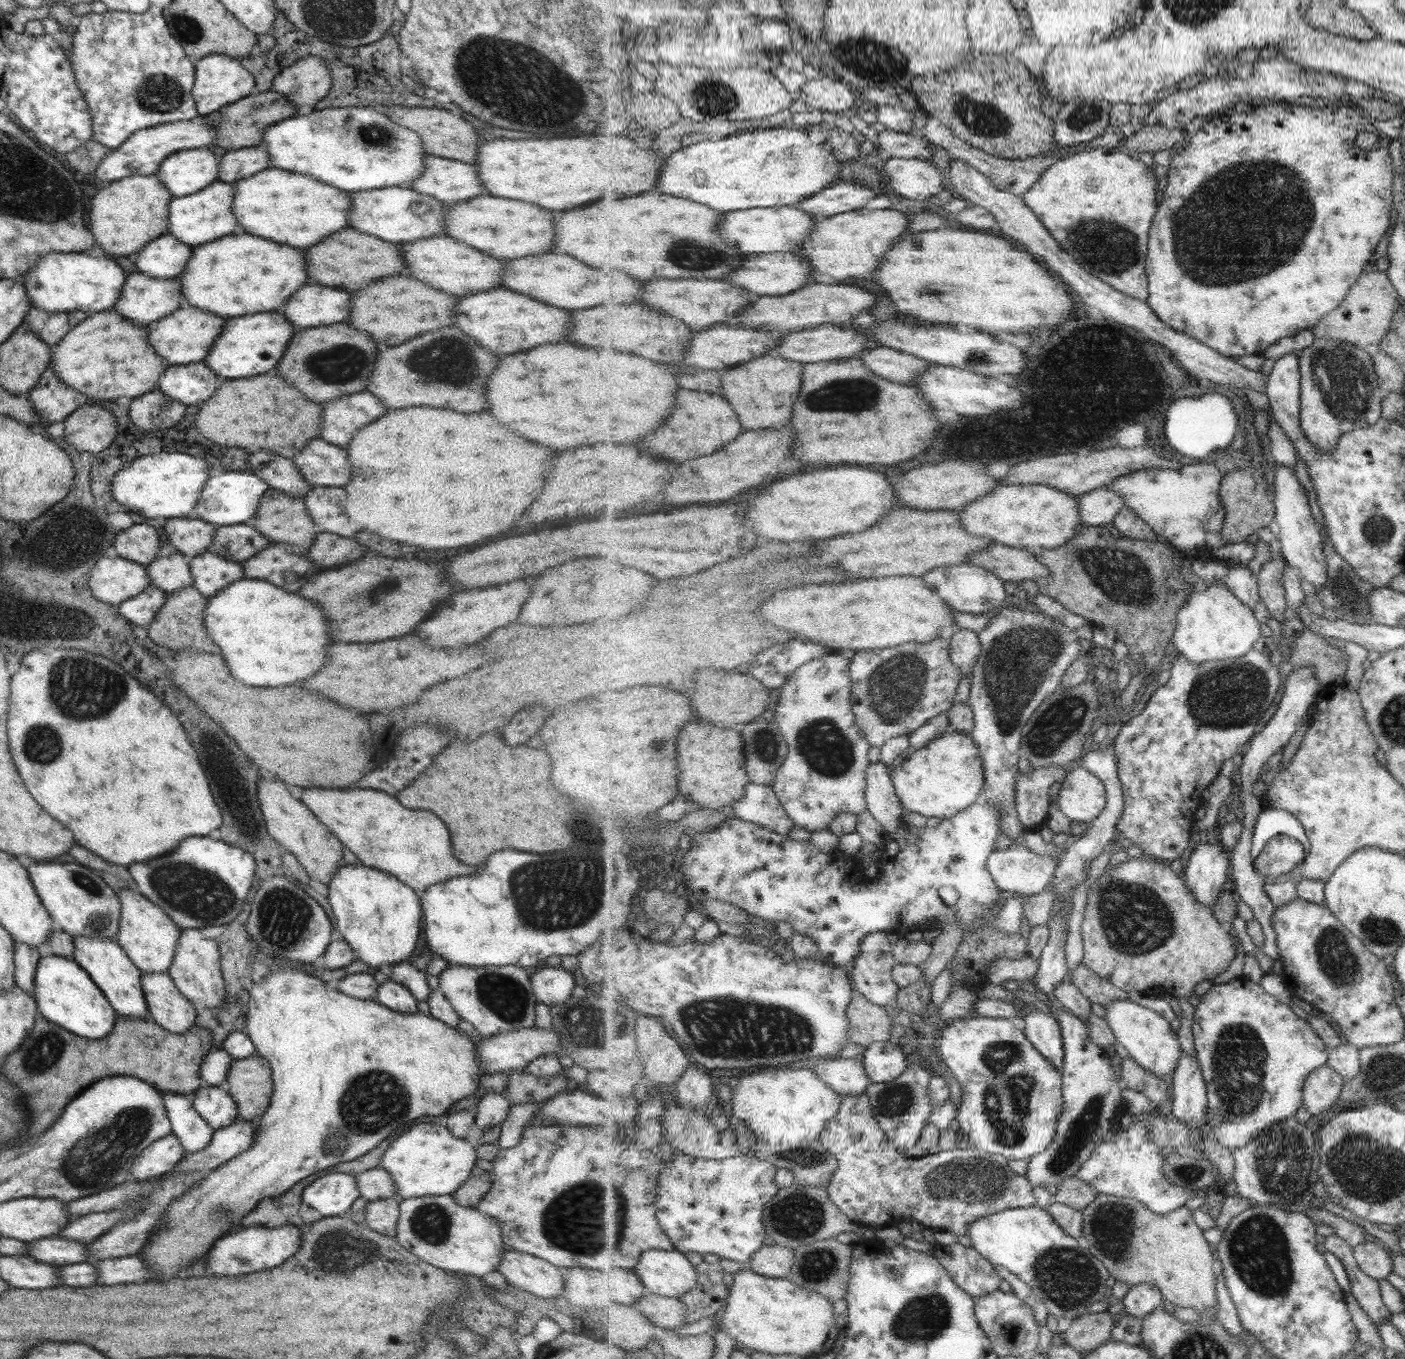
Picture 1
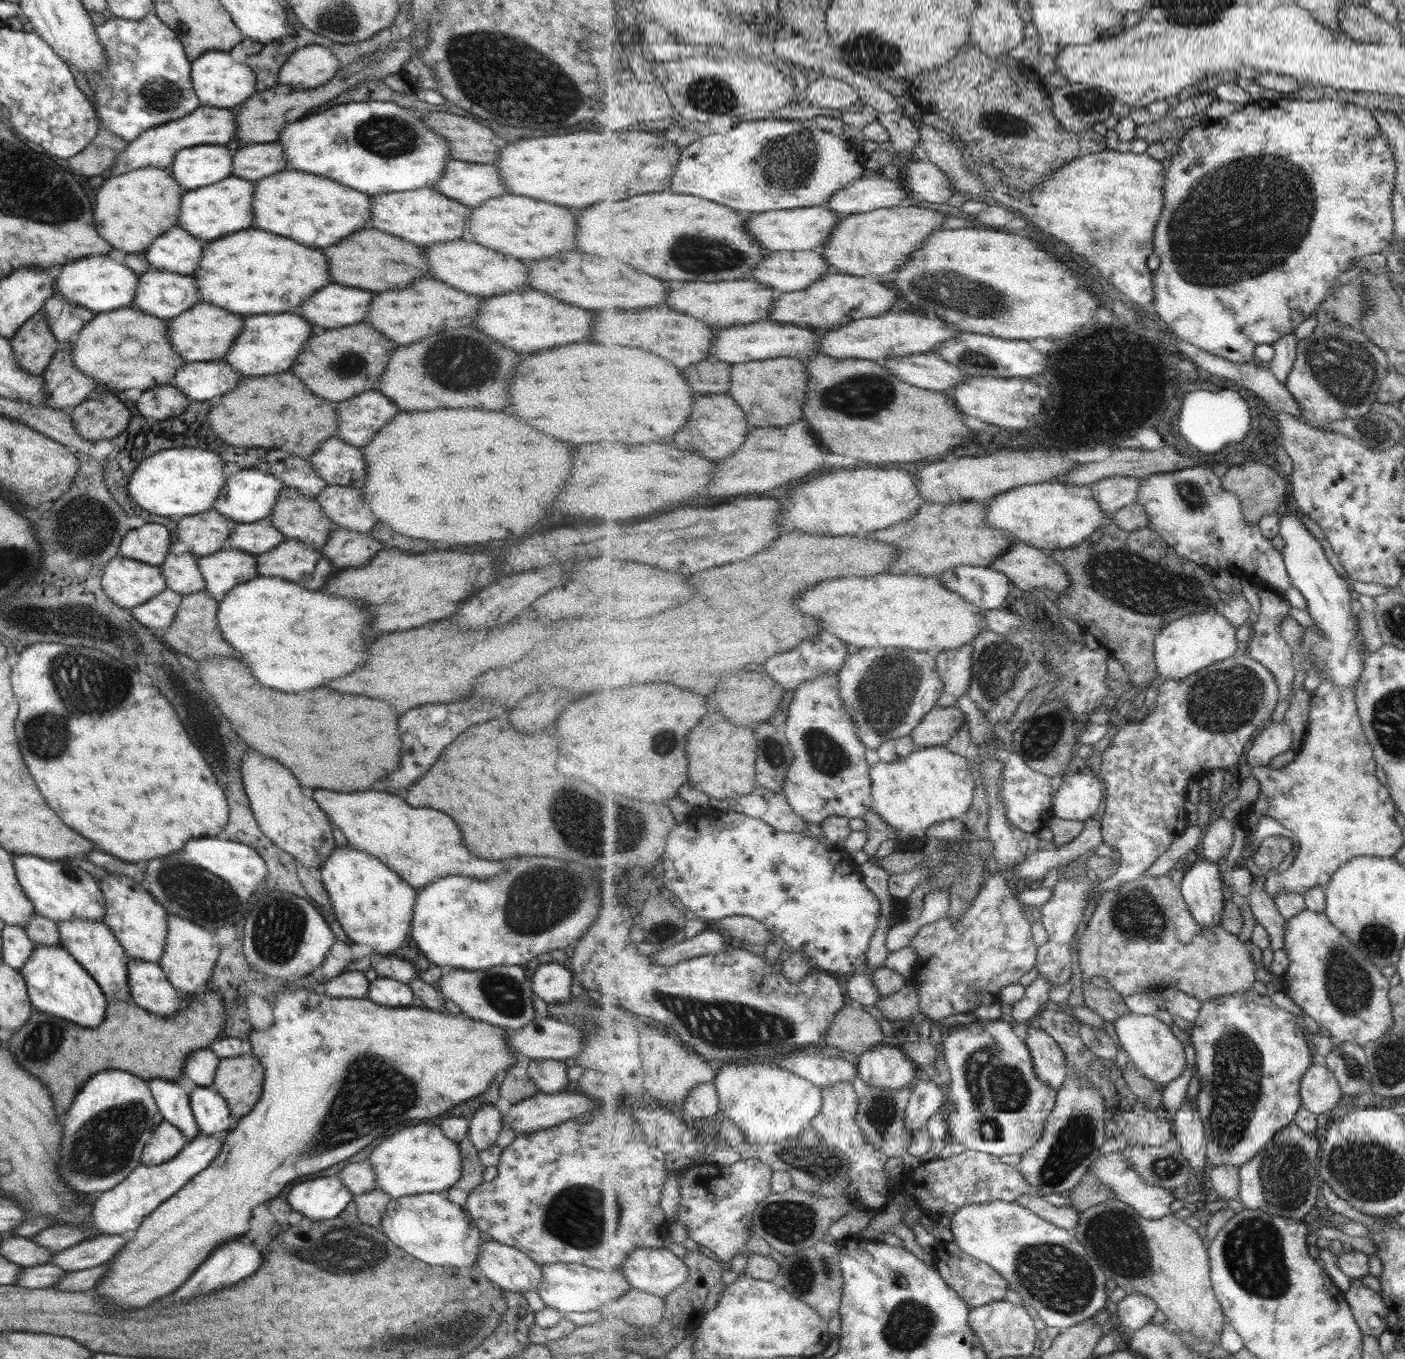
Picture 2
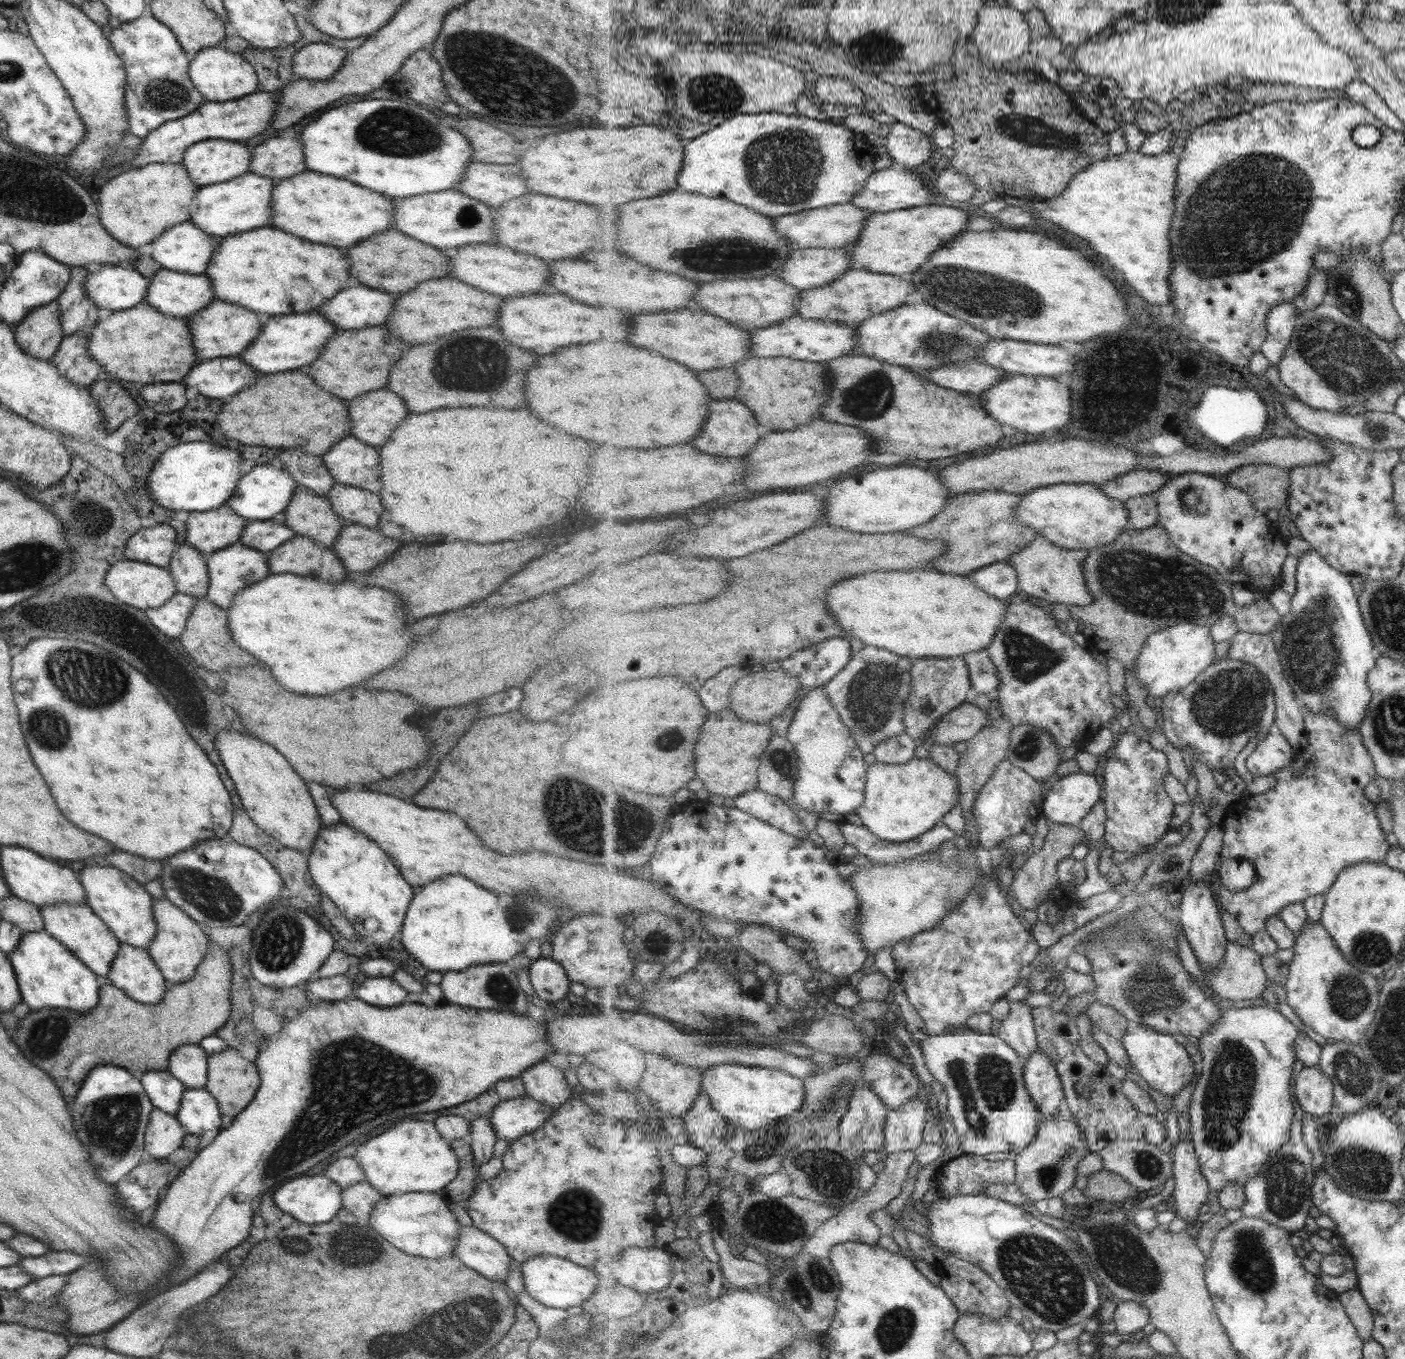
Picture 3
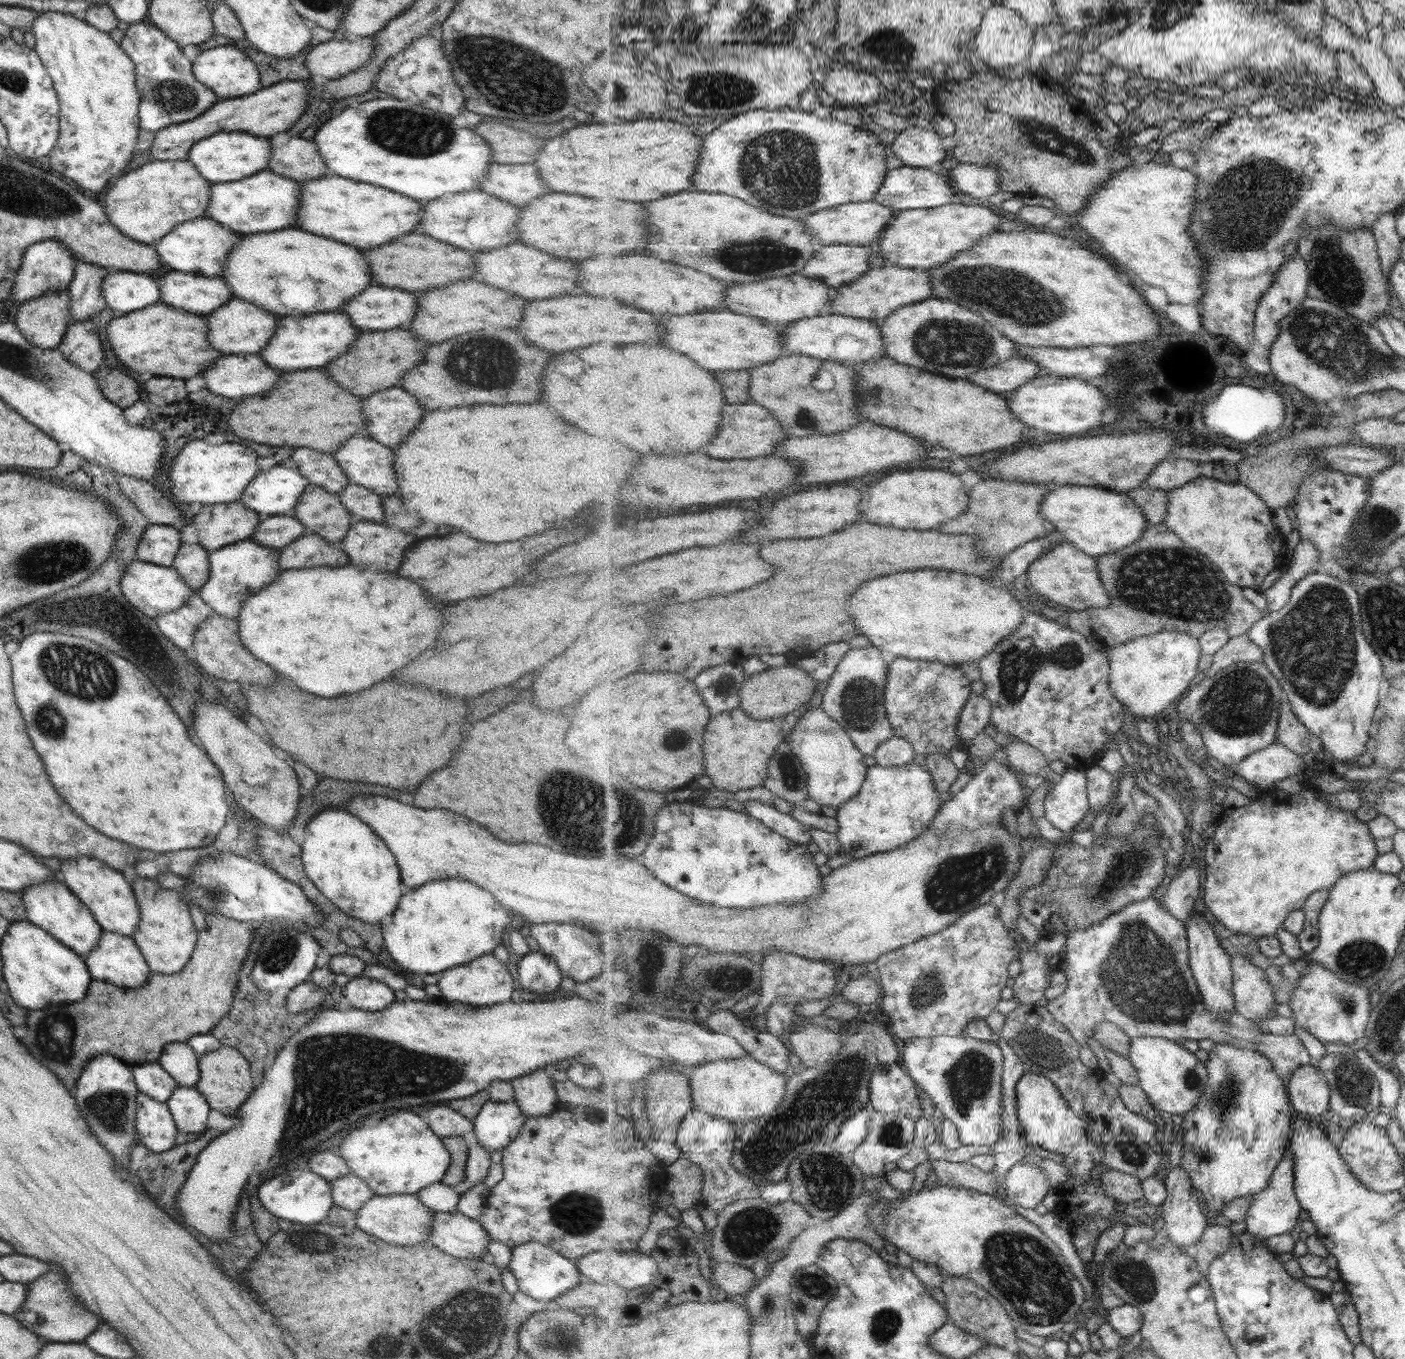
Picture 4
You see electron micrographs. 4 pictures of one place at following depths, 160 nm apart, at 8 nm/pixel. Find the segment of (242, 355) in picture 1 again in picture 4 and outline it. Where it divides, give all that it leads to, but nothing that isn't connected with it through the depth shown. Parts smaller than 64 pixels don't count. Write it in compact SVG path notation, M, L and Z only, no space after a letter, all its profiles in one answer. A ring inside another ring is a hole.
M341 312L312 313L313 316L285 316L278 320L274 335L269 344L261 351L261 358L271 364L275 370L291 372L291 370L307 370L307 368L321 368L341 354L349 350L361 330L350 324L348 316Z

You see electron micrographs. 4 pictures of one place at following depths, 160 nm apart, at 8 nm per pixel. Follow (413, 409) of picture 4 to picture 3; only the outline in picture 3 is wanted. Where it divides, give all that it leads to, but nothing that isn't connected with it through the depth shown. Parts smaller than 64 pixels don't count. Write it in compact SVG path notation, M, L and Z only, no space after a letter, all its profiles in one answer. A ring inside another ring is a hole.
M387 390L367 392L349 402L353 428L350 434L365 444L379 447L391 430L407 416L407 408L399 396Z

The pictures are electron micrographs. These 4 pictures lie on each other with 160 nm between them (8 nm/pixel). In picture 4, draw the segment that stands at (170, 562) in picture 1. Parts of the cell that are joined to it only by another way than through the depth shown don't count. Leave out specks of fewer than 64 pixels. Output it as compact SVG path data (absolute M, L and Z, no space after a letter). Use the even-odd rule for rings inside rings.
M181 543L172 562L171 567L194 592L208 579L208 553L198 543Z

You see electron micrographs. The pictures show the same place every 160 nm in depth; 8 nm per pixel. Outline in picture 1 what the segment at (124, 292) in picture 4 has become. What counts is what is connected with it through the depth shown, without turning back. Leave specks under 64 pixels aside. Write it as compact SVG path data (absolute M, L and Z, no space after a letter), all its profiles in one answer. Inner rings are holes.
M47 252L47 255L39 258L37 265L19 276L18 280L24 282L33 308L43 309L45 312L83 311L90 314L113 308L126 277L126 272L109 256L91 258L87 254L73 252Z

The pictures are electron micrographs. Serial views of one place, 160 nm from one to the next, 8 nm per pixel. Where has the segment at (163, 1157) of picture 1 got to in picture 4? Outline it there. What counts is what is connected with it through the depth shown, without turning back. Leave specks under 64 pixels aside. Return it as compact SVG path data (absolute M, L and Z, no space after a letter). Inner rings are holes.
M138 1093L135 1098L135 1138L153 1153L175 1146L176 1126L167 1106Z

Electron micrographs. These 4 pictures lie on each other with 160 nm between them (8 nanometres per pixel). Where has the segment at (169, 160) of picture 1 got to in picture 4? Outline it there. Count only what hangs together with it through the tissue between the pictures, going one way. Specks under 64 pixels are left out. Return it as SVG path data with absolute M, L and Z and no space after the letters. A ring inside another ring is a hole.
M217 132L215 136L207 136L189 149L186 160L192 162L199 170L199 174L213 182L227 183L247 178L256 172L268 168L271 159L271 146L269 138L241 134L241 132Z

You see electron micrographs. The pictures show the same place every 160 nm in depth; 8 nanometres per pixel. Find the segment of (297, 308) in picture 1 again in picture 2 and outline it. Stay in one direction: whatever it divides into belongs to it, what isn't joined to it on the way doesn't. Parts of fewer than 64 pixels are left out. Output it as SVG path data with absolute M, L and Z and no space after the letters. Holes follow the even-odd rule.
M327 284L317 294L307 298L299 312L316 330L331 330L357 324L369 310L371 294L339 284Z

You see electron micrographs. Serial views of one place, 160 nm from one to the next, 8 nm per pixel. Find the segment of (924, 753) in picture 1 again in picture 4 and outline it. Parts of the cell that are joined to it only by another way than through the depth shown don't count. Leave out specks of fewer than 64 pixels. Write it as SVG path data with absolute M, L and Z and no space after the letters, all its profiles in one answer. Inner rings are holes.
M914 762L908 765L893 767L881 766L878 763L871 765L868 767L866 782L863 783L859 794L853 798L851 802L843 803L841 807L837 808L836 819L839 821L840 829L836 835L838 836L839 842L842 844L843 853L846 853L846 856L852 856L852 858L860 859L878 852L891 852L892 850L909 844L912 840L915 840L918 836L921 836L923 832L931 830L929 824L932 824L934 821L934 818L939 812L939 809L941 806L943 806L944 800L945 795L936 789L933 775L924 766Z

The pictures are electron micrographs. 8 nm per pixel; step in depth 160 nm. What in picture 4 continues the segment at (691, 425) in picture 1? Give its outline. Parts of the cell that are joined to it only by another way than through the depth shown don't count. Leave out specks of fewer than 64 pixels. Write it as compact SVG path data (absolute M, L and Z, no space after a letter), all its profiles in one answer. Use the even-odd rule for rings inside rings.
M727 404L723 418L727 418L727 424L722 424L723 432L719 432L719 436L715 436L715 442L707 446L707 454L715 458L735 460L771 456L775 454L775 448L789 436L781 426L781 421L768 408L759 404Z

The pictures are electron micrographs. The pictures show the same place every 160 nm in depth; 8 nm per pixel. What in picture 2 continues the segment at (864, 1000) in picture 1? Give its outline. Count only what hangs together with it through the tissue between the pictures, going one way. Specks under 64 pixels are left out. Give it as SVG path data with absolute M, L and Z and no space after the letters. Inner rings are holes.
M847 1002L835 1015L823 1045L860 1056L875 1044L883 1042L888 1040L879 1021L871 1016L866 1007Z

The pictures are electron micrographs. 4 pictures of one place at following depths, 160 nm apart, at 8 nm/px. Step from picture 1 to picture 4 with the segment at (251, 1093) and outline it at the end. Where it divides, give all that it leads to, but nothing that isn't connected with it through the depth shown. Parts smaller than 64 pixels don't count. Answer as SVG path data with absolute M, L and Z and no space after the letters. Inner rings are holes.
M220 1046L213 1052L202 1054L197 1057L199 1080L193 1087L199 1095L209 1105L210 1110L216 1110L225 1117L236 1117L239 1106L250 1096L250 1093L255 1088L252 1076L249 1075L249 1068L247 1060L239 1054L238 1050L231 1047Z

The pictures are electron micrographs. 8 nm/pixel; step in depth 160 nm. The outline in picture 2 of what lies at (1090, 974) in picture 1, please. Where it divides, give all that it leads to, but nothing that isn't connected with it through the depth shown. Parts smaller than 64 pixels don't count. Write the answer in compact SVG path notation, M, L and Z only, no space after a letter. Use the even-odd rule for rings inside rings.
M1083 980L1084 1001L1089 1008L1100 1014L1104 1020L1114 1024L1124 1014L1129 1013L1125 1000L1117 990L1095 987L1089 980Z

